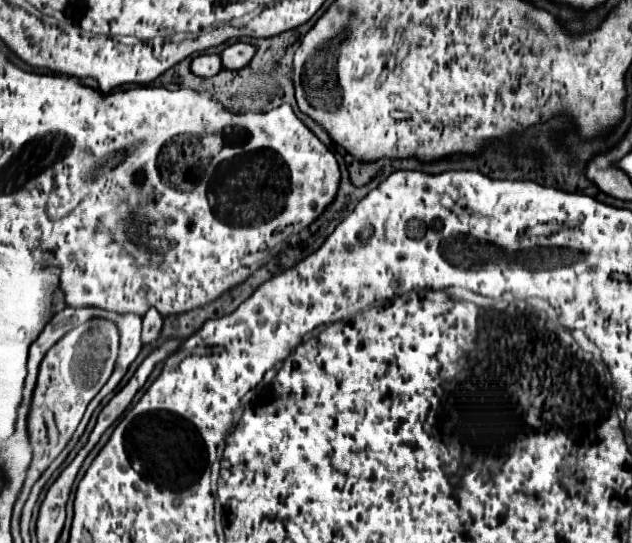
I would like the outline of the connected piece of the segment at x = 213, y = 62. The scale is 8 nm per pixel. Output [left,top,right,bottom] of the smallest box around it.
[191,55,223,77]

